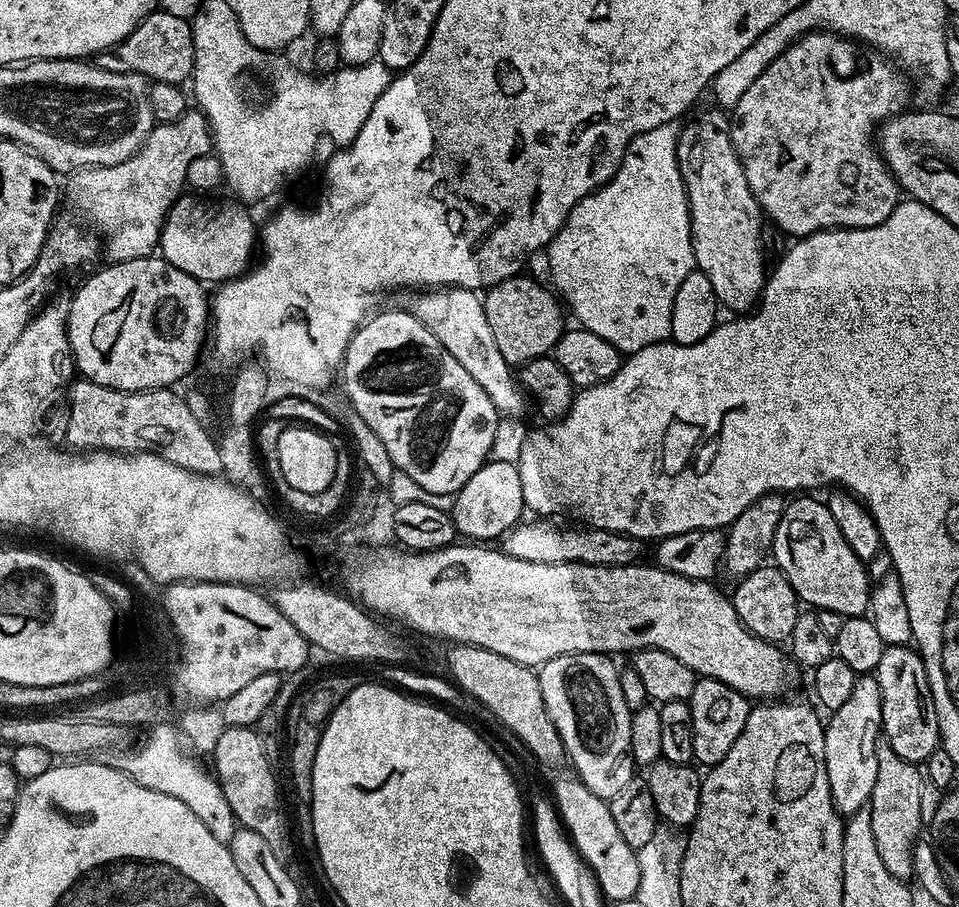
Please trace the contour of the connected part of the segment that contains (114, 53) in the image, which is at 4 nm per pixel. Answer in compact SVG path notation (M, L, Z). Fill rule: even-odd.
M157 10L149 12L129 36L122 38L122 42L118 42L105 52L96 53L94 63L96 67L110 70L114 74L136 72L152 82L161 80L183 85L192 75L195 58L191 23L182 18L174 18L174 14Z

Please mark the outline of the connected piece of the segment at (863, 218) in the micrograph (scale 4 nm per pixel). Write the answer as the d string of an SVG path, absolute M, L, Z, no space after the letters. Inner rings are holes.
M827 30L810 32L807 36L795 40L785 52L778 54L778 58L774 58L774 62L770 62L770 66L766 66L766 70L758 74L758 79L750 85L750 90L746 90L742 98L738 98L736 107L730 112L732 145L736 148L738 158L742 162L748 188L754 194L761 213L767 219L769 216L782 231L789 232L792 238L809 236L815 232L827 232L829 228L869 228L886 222L886 218L890 218L896 205L901 203L902 189L881 156L879 147L874 143L874 126L883 124L889 116L899 116L909 107L907 79L909 80L909 77L884 53L869 48L859 40Z

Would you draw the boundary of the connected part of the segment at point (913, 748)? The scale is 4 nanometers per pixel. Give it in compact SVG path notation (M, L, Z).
M889 643L874 673L882 690L882 736L906 762L920 766L934 754L940 743L940 719L934 710L934 698L926 666L915 647Z

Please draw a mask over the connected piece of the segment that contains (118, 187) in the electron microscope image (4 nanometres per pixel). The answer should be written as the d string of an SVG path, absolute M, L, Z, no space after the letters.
M189 110L174 122L157 123L143 146L126 162L118 162L114 166L101 168L82 168L79 172L71 173L67 177L66 200L72 203L75 215L87 227L95 230L101 241L107 259L112 262L133 260L139 256L153 255L154 249L160 243L160 231L168 212L174 202L185 191L188 179L186 170L190 162L199 156L207 156L213 151L212 130L208 126L208 119L199 110Z

